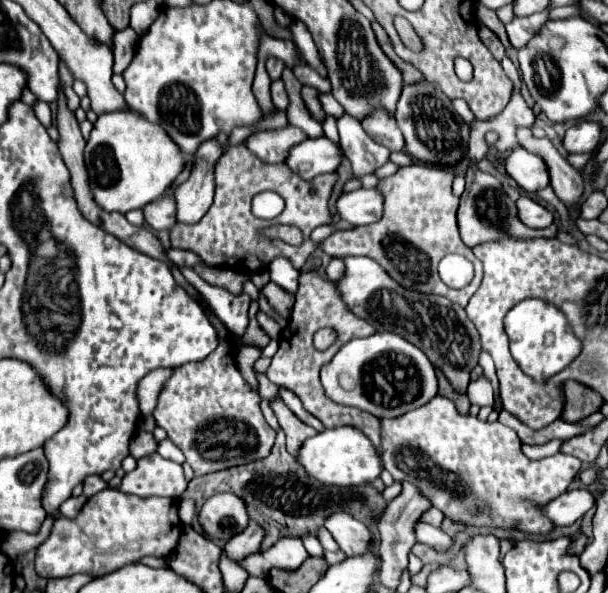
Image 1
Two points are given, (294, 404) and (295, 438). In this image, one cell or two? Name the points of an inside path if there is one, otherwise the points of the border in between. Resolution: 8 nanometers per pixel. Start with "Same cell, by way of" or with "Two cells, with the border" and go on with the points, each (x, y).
Two cells, with the border (280, 397), (283, 399), (286, 407), (301, 422), (315, 428), (315, 430), (318, 430), (318, 433)

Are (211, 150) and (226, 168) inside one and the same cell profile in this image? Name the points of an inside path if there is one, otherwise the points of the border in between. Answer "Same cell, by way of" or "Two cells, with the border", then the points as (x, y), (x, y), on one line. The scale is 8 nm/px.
Two cells, with the border (178, 222), (194, 224), (207, 213), (207, 210), (209, 210), (213, 203), (216, 188), (214, 169), (219, 158), (225, 152)

